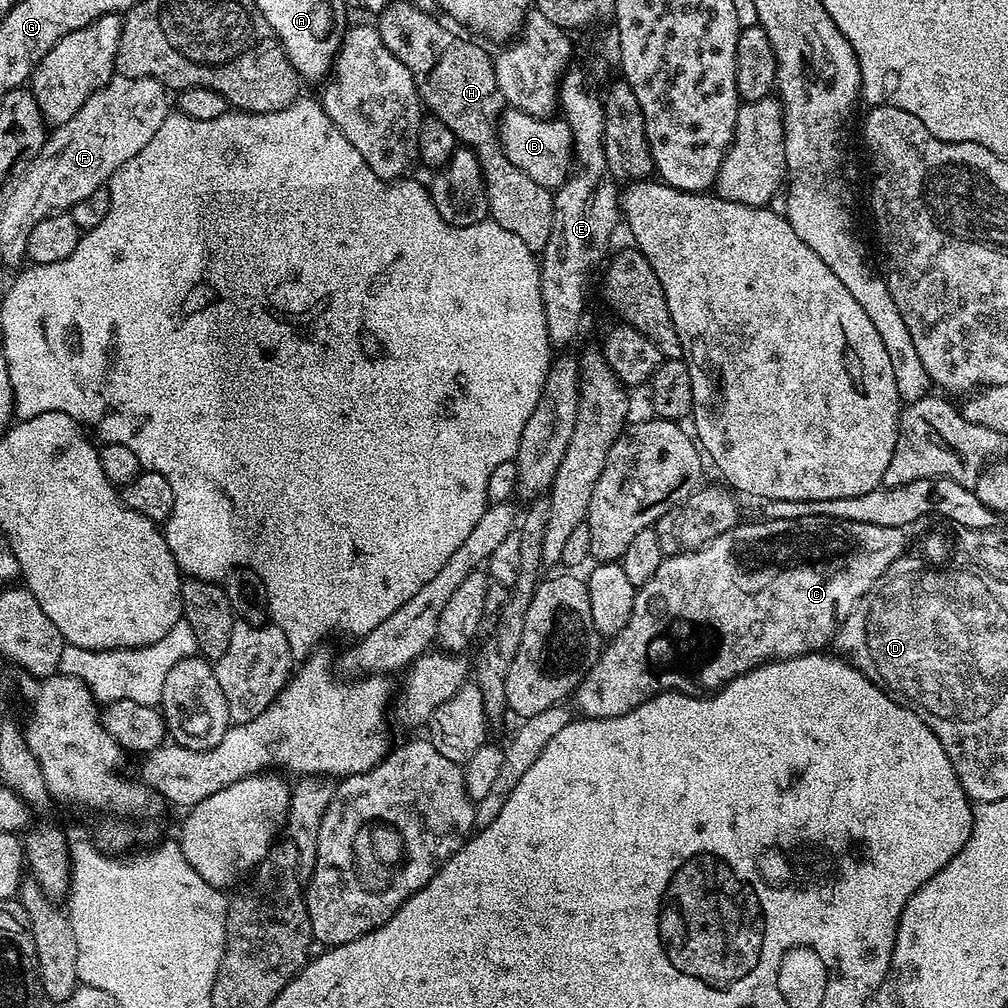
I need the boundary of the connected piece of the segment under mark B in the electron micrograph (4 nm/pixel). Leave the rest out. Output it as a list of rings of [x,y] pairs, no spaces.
[[[505,107],[498,121],[501,150],[527,177],[540,187],[555,190],[568,179],[574,164],[572,131],[563,118],[531,116],[517,108]]]

